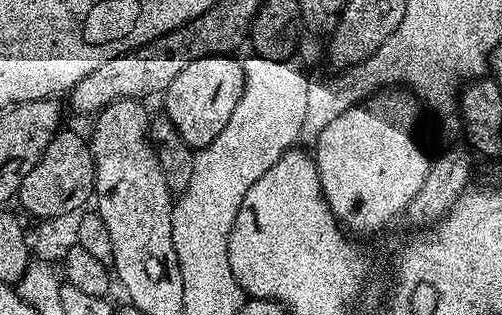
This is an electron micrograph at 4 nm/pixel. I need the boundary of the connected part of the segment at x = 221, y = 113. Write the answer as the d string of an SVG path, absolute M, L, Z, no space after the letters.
M230 54L198 58L184 66L184 70L172 78L172 86L166 88L165 119L176 128L188 147L193 150L207 148L212 138L224 130L228 118L232 118L232 110L236 110L236 102L240 102L240 94L244 94L245 82L241 59Z

